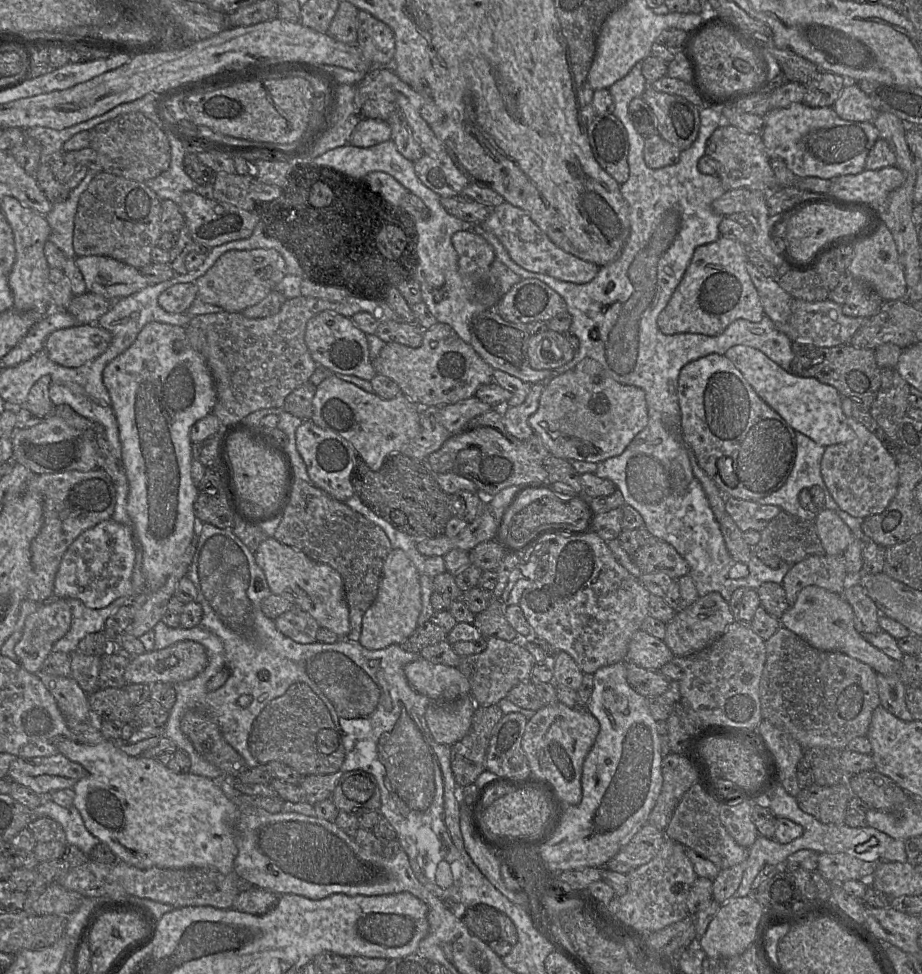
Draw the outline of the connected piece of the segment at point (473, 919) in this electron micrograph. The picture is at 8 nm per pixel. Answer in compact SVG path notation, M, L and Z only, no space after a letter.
M485 904L462 908L460 918L468 930L485 943L497 941L500 937L500 926L497 920L498 911Z

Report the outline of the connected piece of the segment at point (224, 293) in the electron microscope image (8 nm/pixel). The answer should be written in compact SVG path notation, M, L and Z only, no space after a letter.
M275 249L230 250L221 255L215 264L196 280L197 297L204 303L221 307L224 311L242 312L264 299L286 275L286 262Z

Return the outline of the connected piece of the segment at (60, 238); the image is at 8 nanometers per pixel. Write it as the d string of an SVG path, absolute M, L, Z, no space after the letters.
M88 169L80 184L70 191L69 197L63 202L52 204L52 209L45 215L51 227L49 240L64 253L66 258L77 257L73 248L74 218L81 194L97 173L99 172Z

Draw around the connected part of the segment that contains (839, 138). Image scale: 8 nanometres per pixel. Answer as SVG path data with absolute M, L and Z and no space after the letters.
M803 103L770 110L764 116L761 137L768 157L783 160L798 178L828 180L865 170L867 155L880 138L872 122L843 120L832 107L811 108Z

